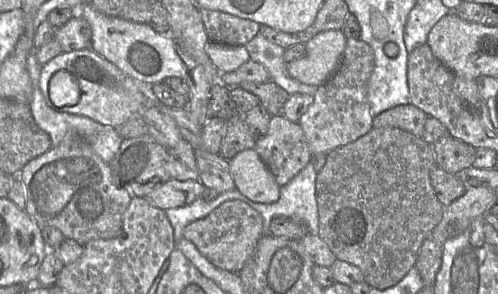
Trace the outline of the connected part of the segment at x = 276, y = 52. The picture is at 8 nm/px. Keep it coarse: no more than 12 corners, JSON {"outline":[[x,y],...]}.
{"outline":[[261,33],[245,48],[289,95],[315,95],[318,86],[289,76],[285,48]]}

